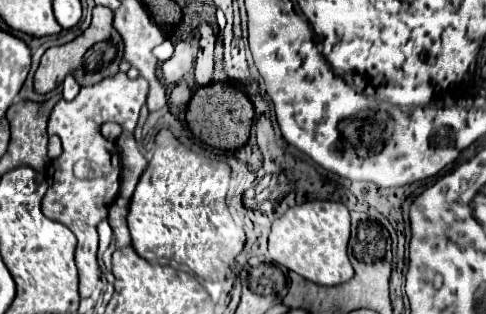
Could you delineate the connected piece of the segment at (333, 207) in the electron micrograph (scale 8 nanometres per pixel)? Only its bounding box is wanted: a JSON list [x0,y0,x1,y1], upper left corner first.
[268,201,354,285]

